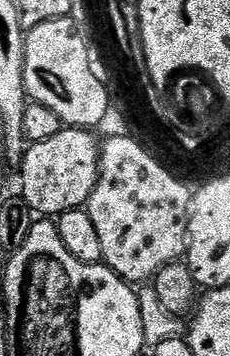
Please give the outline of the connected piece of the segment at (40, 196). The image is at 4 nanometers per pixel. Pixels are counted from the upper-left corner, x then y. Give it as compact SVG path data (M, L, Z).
M64 128L51 139L32 142L26 147L21 159L21 167L23 166L23 191L21 191L21 197L27 203L27 207L36 215L58 216L64 214L66 210L77 210L86 207L93 188L99 179L101 142L100 139L95 139L91 134L94 133L87 128Z

